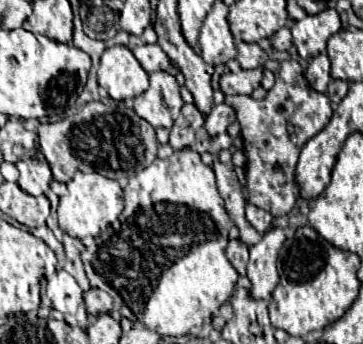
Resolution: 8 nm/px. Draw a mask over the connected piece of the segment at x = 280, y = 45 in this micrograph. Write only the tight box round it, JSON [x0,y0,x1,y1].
[272,28,292,50]

